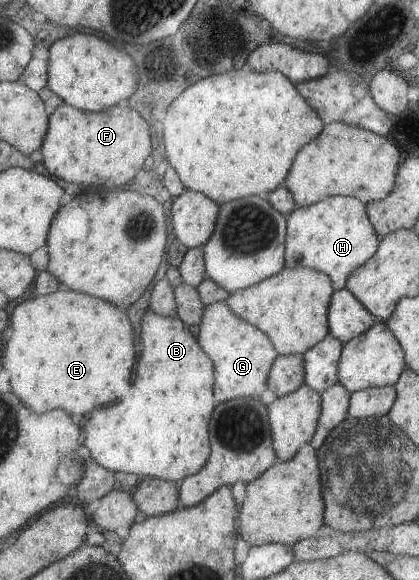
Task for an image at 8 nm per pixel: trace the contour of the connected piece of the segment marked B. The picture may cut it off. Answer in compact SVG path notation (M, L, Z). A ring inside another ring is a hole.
M148 310L144 319L142 320L142 340L143 340L143 352L141 352L141 358L139 358L139 366L137 366L137 376L135 376L135 384L133 384L133 396L125 396L125 400L113 404L113 406L107 406L107 408L97 408L89 414L89 418L84 423L86 439L85 444L92 452L92 458L101 464L104 468L111 470L112 472L122 472L134 474L139 479L145 477L153 477L164 479L167 481L173 481L180 484L189 476L198 474L205 468L205 464L209 463L213 454L212 450L212 437L210 436L209 424L212 424L211 418L216 412L216 366L208 353L201 347L198 338L195 338L191 334L188 325L179 317L167 317L161 316L161 314L154 313L152 310Z

